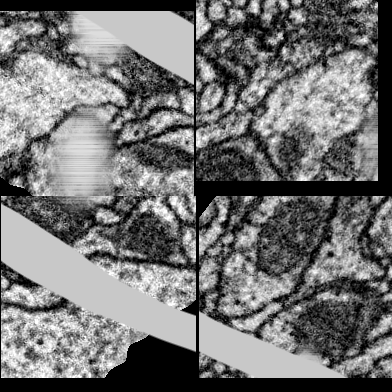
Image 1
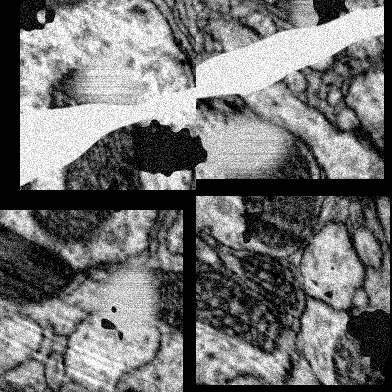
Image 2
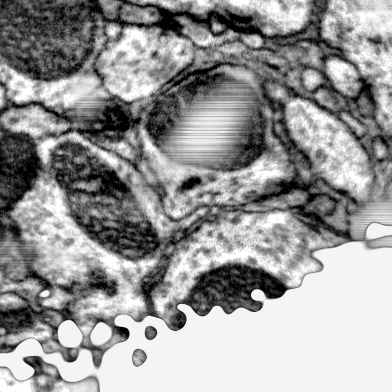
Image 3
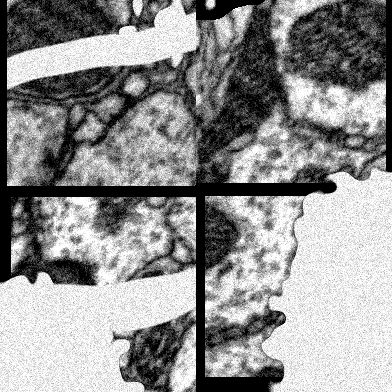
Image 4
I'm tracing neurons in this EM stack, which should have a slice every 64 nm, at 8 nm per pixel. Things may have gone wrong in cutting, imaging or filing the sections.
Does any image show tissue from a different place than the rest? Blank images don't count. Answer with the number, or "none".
1

